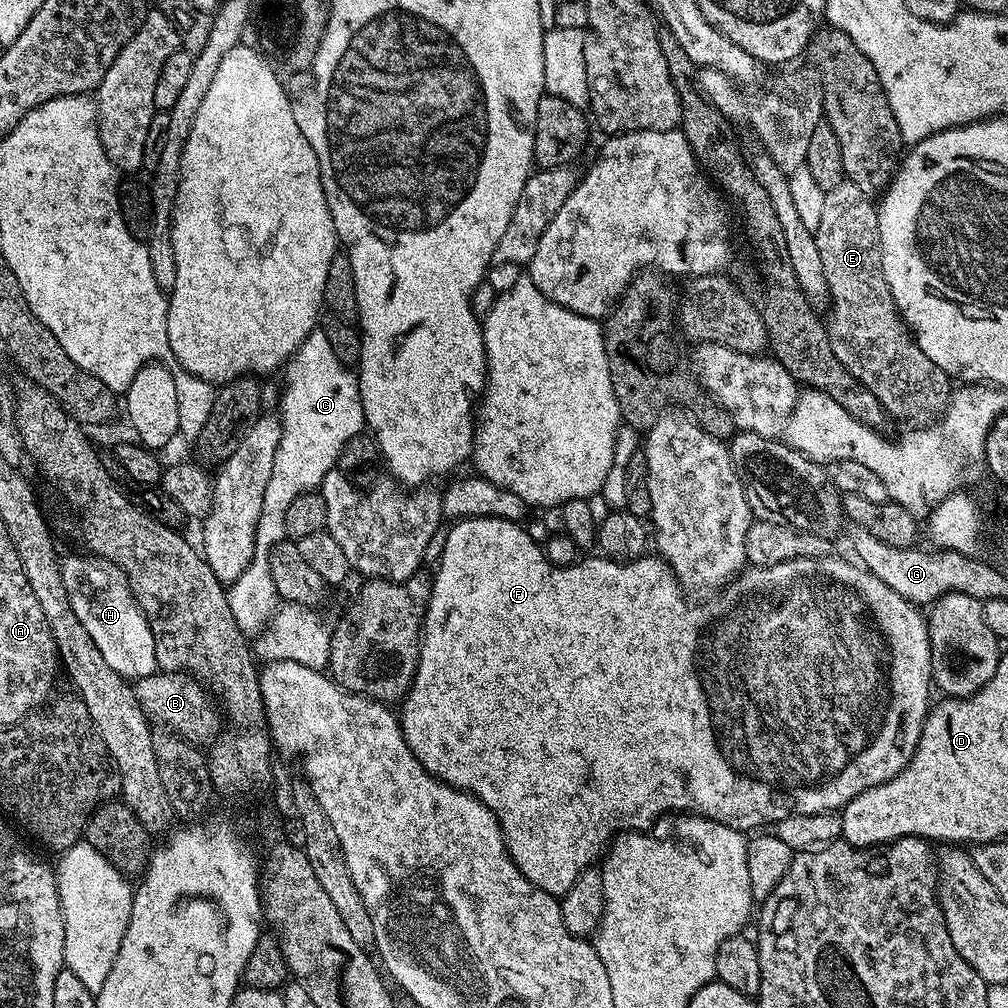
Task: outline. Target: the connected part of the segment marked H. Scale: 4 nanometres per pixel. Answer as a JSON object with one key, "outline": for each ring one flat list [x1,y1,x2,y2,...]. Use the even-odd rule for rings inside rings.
{"outline":[[72,556,62,564,66,590,70,594,70,606,74,606,78,622,86,626,86,634,94,638,94,646,102,650,102,658,106,658,110,670,125,678,153,675,157,671,154,634,150,634,150,626,134,594,128,589,128,580,123,570,113,564,84,556]]}

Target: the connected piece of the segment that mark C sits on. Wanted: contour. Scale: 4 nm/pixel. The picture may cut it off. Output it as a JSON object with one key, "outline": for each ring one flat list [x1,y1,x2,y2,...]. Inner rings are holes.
{"outline":[[320,330,312,331,302,346,298,346,282,375,284,397,278,409,281,438,256,527,256,551,260,554,270,552,285,539,284,519,290,502,304,492,317,491,326,474,337,467,342,446,366,428,357,373,339,360,329,339]]}

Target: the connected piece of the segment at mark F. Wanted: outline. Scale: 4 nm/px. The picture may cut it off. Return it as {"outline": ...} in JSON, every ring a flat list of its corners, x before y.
{"outline":[[473,516,471,518,460,518,448,532,444,540,444,549,440,552,440,565,436,568,436,577,433,575,430,580,430,591,428,593,427,615,430,622,425,623,422,628,422,639,420,642,420,661,416,667,416,676,412,680,412,687,409,688,407,696,404,697,398,708,398,719,400,728,404,732,404,740,410,746,414,758,426,771,443,780,452,788,458,788,461,792,467,792,481,800,490,809,500,823,500,833,504,836,504,845,508,856,518,866,518,870,534,886,546,890,551,896,557,898,564,896,570,886,574,886,574,878,582,869,589,867,592,860,605,851,606,845,621,830,648,830,652,823,663,814,664,808,693,808,693,813,699,814,705,820,713,820,719,824,725,824,731,828,737,828,739,832,748,834,759,824,775,825,777,820,791,816,792,814,818,814,819,812,832,812,843,809,858,794,862,794,868,788,878,786,886,782,884,777,884,764,890,764,890,772,894,774,892,756,898,758,911,758,918,746,918,738,922,732,924,720,930,711,930,699,928,700,928,686,930,688,931,670,931,646,928,641,928,626,926,616,917,605,900,597,898,593,889,586,879,581,874,574,867,571,859,563,851,564,848,560,839,560,836,556,823,556,817,554,810,558,798,558,787,560,767,566,752,566,740,573,735,580,731,581,719,593,717,600,704,604,701,608,691,608,684,601,682,585,676,579,667,562,656,554,643,554,635,560,621,562,613,558,601,558,602,560,585,560,572,565,560,567,552,564,545,555,545,549,531,540,530,534,517,521,499,520,493,516]]}

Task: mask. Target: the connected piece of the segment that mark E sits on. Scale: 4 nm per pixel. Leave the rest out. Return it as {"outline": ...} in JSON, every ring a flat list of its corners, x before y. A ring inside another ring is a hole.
{"outline":[[847,182,837,188,827,189,822,222,814,229,818,255,822,258,822,270,826,270,832,321,827,321,828,341,842,366,862,382,878,398,878,402,889,414,896,416,924,416,927,412,947,409,948,400,952,397,953,381,926,354,922,354,922,346,918,346,912,329,904,323,900,312,896,309,894,298,890,294,890,286,886,282,886,274,882,274,882,254,880,253,880,231,878,218,880,213,873,197,862,194,858,186]]}

